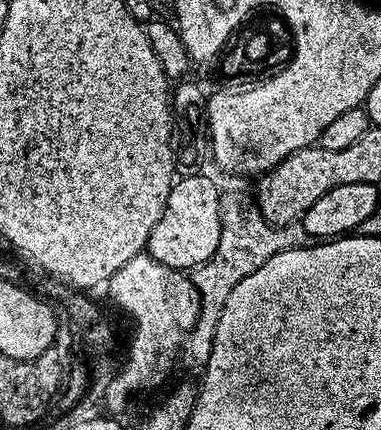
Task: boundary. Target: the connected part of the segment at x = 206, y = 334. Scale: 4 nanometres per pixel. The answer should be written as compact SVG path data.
M228 192L221 193L218 248L214 248L214 256L210 256L210 260L203 262L190 274L195 293L198 295L198 313L186 338L186 354L188 350L197 368L208 365L218 322L222 320L222 308L226 308L226 300L230 297L230 292L234 292L237 284L242 284L246 276L258 272L258 268L262 268L262 264L266 264L270 256L278 256L278 252L287 250L299 250L309 241L303 225L271 226L259 210L249 210L240 210L234 195Z

